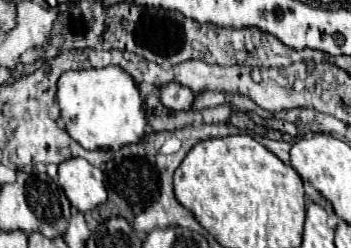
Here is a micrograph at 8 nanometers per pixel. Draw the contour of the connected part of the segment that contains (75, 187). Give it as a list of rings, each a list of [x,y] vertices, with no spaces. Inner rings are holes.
[[[71,158],[59,164],[59,186],[79,212],[93,210],[107,200],[103,172],[83,158]]]

